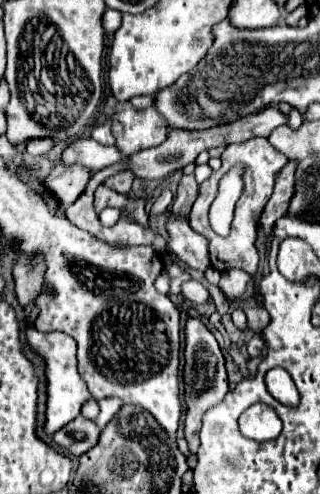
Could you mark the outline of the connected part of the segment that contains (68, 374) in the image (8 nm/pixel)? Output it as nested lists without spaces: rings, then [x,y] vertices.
[[[35,328],[27,330],[27,340],[33,346],[33,350],[45,360],[47,364],[47,394],[49,394],[49,404],[47,404],[47,432],[57,432],[59,428],[63,428],[65,424],[69,424],[71,420],[75,420],[81,414],[83,404],[87,404],[93,394],[89,392],[85,380],[79,376],[77,372],[77,358],[75,358],[75,340],[63,332],[49,332],[43,334]]]

